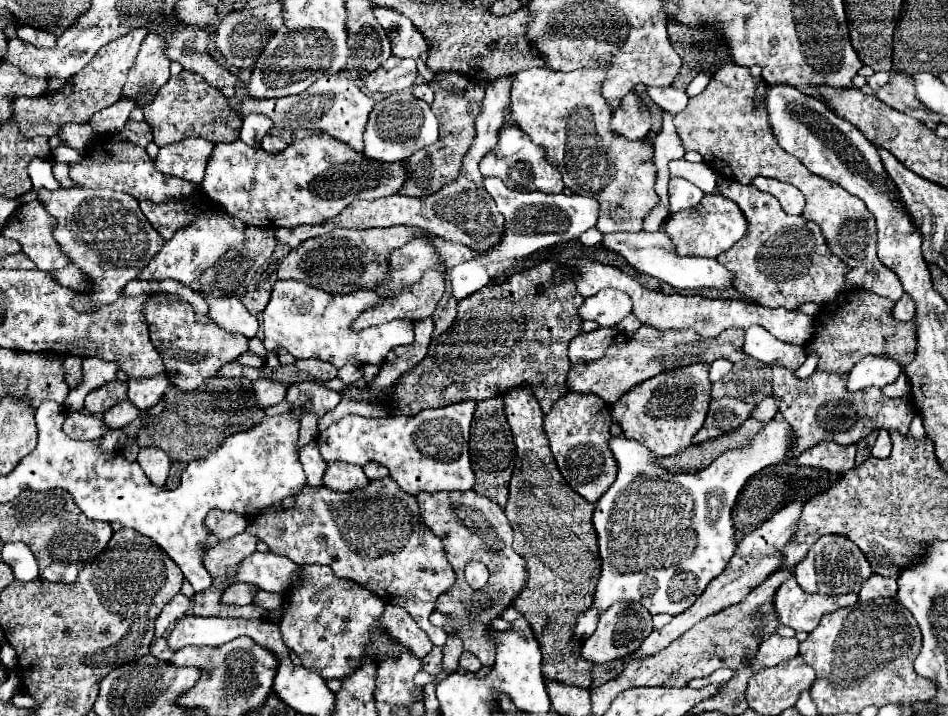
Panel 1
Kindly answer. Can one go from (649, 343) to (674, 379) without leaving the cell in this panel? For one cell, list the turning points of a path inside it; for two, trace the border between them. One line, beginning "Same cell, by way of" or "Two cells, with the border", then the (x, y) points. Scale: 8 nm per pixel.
Two cells, with the border (611, 406), (615, 405), (629, 390), (657, 374), (696, 363), (707, 363), (710, 365)

